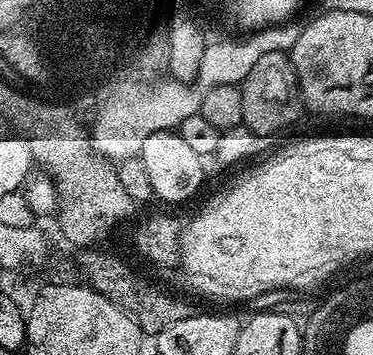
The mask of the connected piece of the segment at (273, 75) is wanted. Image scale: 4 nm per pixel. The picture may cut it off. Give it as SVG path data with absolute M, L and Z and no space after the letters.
M267 52L261 56L239 87L242 92L243 125L264 138L269 138L271 134L295 123L300 118L302 110L305 110L298 78L290 57L285 52Z

